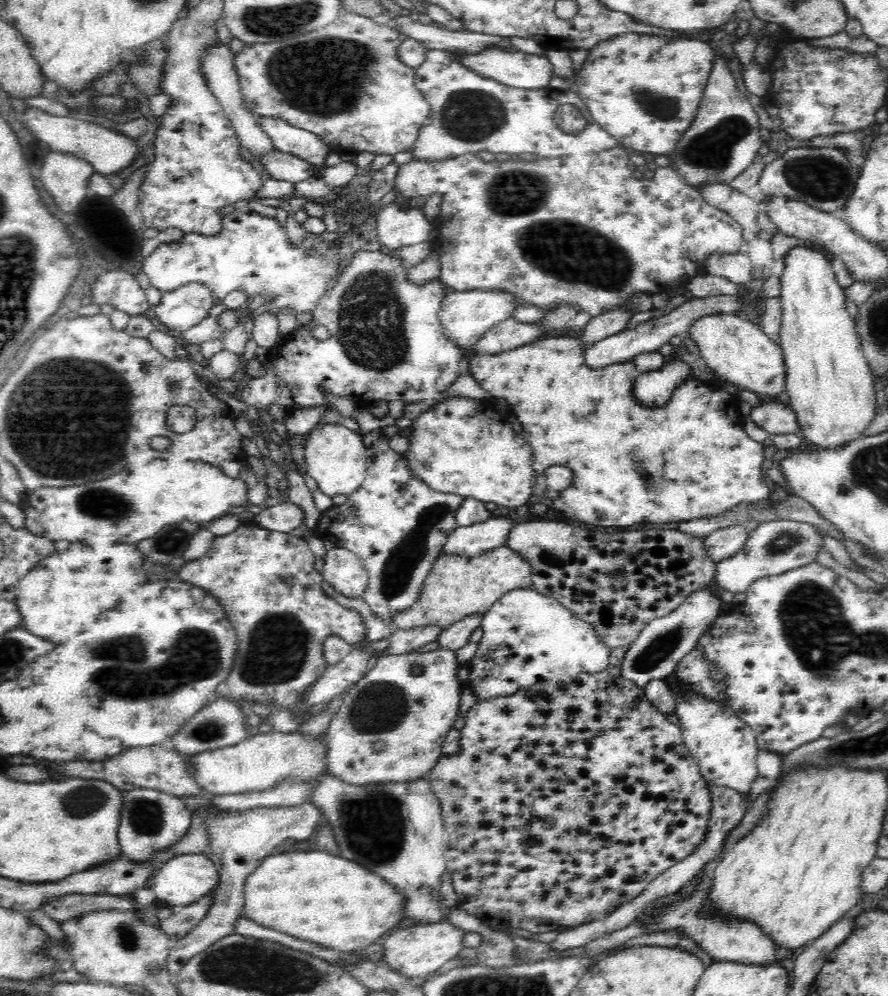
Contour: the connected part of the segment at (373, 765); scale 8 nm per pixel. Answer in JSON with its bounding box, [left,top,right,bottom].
[325,648,464,784]

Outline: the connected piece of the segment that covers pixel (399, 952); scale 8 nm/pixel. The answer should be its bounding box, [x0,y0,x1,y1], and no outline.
[381,920,466,977]

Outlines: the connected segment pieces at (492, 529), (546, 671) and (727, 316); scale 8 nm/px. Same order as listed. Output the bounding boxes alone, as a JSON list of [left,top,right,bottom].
[[441,515,514,557],[465,588,611,702],[685,313,786,395]]

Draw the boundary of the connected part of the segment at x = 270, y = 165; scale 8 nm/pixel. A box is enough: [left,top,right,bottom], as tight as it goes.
[259,150,323,183]

